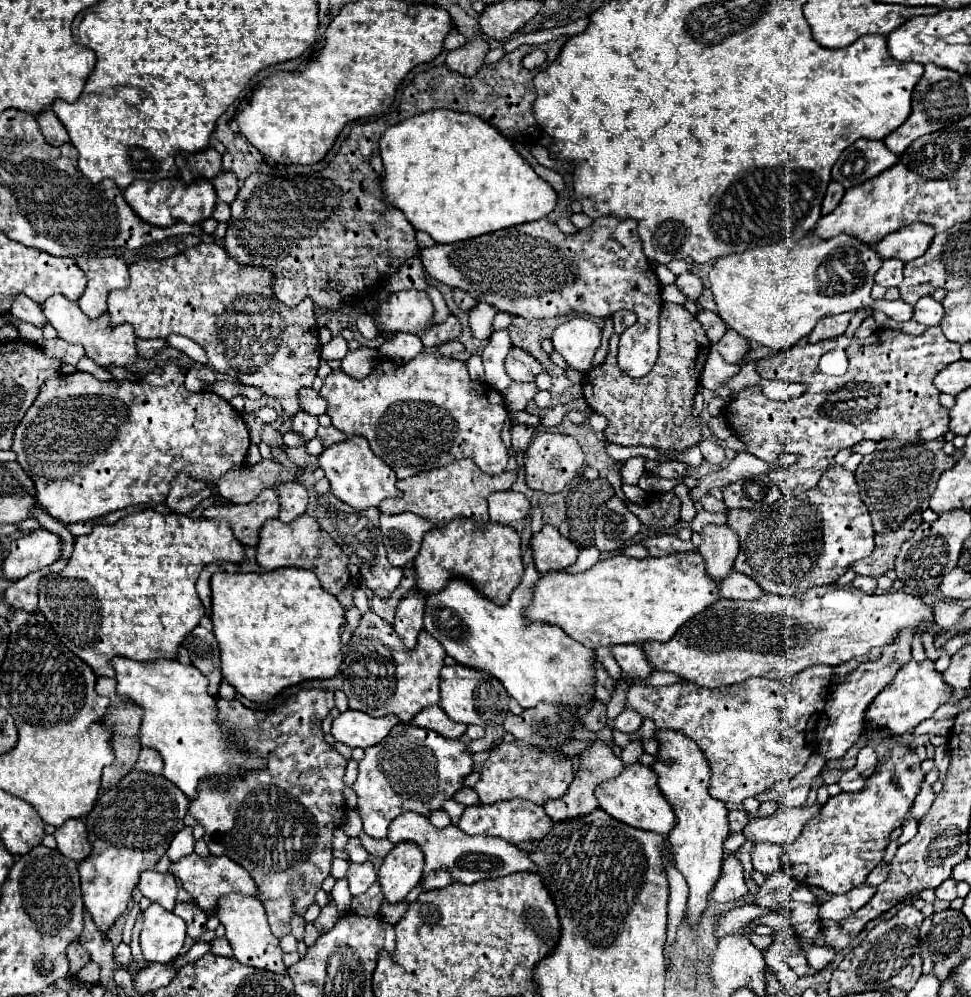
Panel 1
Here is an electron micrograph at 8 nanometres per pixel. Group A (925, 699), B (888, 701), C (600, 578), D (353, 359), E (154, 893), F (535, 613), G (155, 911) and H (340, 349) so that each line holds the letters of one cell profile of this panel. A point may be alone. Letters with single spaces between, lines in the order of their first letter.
A B
C F
D
E
G
H

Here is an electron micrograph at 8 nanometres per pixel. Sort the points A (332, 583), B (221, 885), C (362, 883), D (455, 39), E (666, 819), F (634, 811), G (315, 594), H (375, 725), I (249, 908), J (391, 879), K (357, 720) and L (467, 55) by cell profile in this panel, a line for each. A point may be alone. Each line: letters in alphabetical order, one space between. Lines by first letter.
A
B
C
D
E F
G
H K
I
J
L

